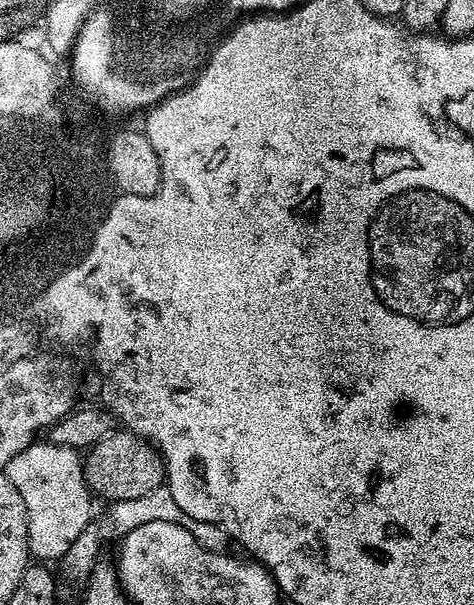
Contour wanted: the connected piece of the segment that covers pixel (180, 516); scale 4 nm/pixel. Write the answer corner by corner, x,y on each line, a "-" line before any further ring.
166,485
153,488
153,492
144,492
142,496
137,496
134,500
112,502
108,510
111,511
108,512
107,518
101,519
100,522
99,519
91,521
77,537
77,540
74,540
73,544
69,546
67,554
62,557
63,574
69,585
82,587
86,583
87,577
94,572
100,561
99,538
111,538
114,534
122,536
133,532
133,528
141,528
141,524
150,524
153,520
169,520
169,524
181,524
181,528
189,531
207,550
223,552
228,549
229,539
226,532
216,522
193,520
193,516
181,512
181,508
177,508
177,504
174,503
173,496
168,492

